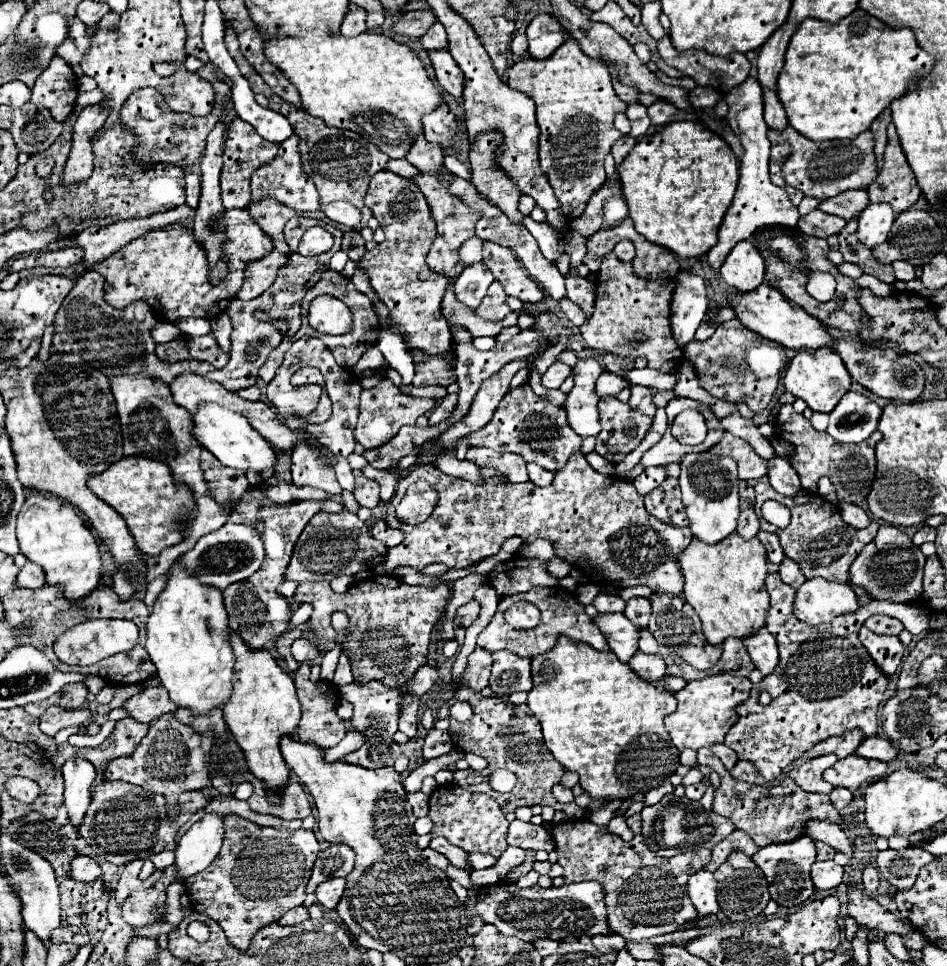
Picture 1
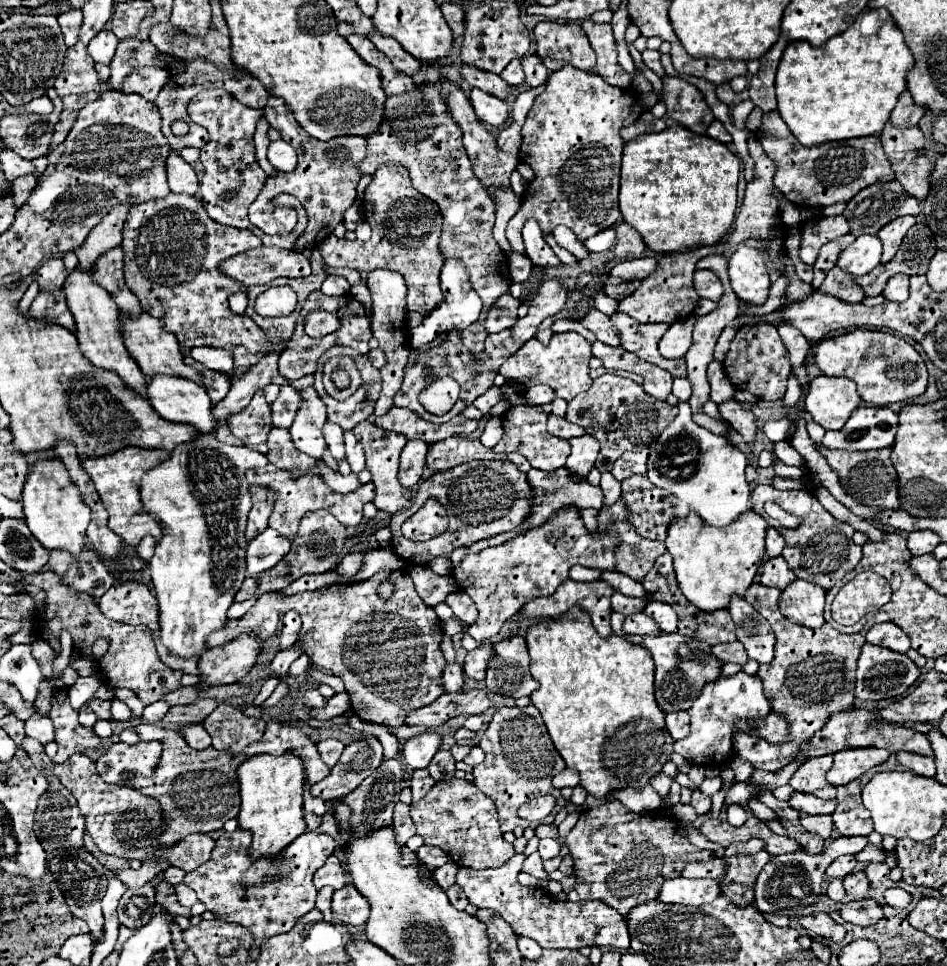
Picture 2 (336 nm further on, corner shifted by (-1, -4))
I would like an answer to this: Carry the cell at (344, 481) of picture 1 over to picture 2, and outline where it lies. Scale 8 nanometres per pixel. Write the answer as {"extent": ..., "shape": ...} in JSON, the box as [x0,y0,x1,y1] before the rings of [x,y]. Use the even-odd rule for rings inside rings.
{"extent":[323,421,345,461],"shape":[[[331,421],[325,423],[323,427],[323,437],[329,445],[329,451],[333,453],[333,457],[337,461],[345,459],[345,447],[343,447],[343,429],[339,429],[339,425],[333,425]]]}

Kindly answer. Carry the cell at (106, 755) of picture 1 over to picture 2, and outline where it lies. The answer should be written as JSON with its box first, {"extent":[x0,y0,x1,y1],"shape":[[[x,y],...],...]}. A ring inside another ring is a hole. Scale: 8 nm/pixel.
{"extent":[163,699,217,725],"shape":[[[199,699],[191,705],[177,705],[163,717],[163,725],[185,725],[185,723],[203,723],[205,717],[217,707],[215,699]]]}

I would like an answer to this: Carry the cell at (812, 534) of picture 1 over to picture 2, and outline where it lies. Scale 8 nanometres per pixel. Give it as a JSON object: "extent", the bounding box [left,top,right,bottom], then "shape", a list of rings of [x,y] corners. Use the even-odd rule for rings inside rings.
{"extent":[751,485,861,589],"shape":[[[757,485],[755,491],[751,493],[753,511],[765,517],[763,505],[767,501],[775,501],[785,511],[803,519],[803,523],[797,529],[779,529],[779,533],[785,537],[785,549],[781,555],[799,579],[817,583],[823,589],[831,589],[837,581],[841,581],[845,577],[845,573],[855,569],[855,565],[861,559],[861,547],[855,545],[851,539],[855,529],[843,521],[837,521],[823,505],[819,505],[819,501],[813,493],[809,493],[809,491],[777,491],[773,485]]]}

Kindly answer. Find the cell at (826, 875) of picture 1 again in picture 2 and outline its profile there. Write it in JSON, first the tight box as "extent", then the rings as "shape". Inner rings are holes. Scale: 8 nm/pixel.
{"extent":[827,855,857,879],"shape":[[[841,855],[841,857],[837,857],[837,859],[827,867],[827,875],[833,877],[833,879],[835,879],[835,877],[837,877],[837,879],[843,879],[843,877],[847,877],[849,873],[853,873],[855,865],[857,865],[855,855]]]}

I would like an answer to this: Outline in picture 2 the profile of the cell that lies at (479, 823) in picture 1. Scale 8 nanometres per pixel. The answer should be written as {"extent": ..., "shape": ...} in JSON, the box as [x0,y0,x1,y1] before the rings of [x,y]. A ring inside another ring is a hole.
{"extent":[411,777,515,867],"shape":[[[453,777],[451,781],[437,781],[423,799],[411,805],[411,819],[417,827],[417,835],[423,837],[425,845],[441,847],[459,867],[501,867],[515,855],[513,845],[505,843],[501,837],[493,799],[485,797],[473,783],[465,779]]]}

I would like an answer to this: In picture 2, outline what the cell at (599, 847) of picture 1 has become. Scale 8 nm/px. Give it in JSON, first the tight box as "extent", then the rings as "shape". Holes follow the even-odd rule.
{"extent":[565,799,713,915],"shape":[[[613,799],[601,807],[583,811],[577,825],[565,837],[569,853],[575,861],[575,867],[573,867],[575,891],[581,895],[581,899],[599,899],[599,901],[607,903],[609,907],[617,909],[621,915],[629,913],[629,909],[633,909],[633,905],[639,905],[641,901],[657,899],[657,893],[659,893],[663,881],[679,877],[687,863],[713,859],[711,851],[699,849],[699,847],[691,845],[685,837],[681,837],[677,833],[677,827],[679,827],[679,821],[671,813],[665,813],[665,815],[631,813],[617,799]]]}

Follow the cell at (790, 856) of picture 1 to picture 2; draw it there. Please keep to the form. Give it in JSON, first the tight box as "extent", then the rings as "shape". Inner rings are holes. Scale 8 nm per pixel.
{"extent":[755,837,869,919],"shape":[[[837,837],[819,855],[809,855],[803,851],[803,853],[793,853],[793,855],[787,853],[787,855],[771,857],[771,861],[761,869],[755,883],[757,909],[761,913],[785,915],[789,919],[805,915],[805,909],[811,907],[821,895],[821,879],[823,879],[825,869],[831,865],[831,861],[847,853],[859,853],[865,849],[867,843],[869,843],[867,837]]]}

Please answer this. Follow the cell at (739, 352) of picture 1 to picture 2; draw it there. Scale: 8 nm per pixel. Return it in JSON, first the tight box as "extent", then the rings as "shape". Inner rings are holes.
{"extent":[723,323,791,401],"shape":[[[769,323],[743,325],[735,335],[723,365],[729,381],[737,389],[747,389],[753,395],[761,397],[763,401],[779,401],[785,395],[787,377],[791,373],[791,361],[775,325]]]}

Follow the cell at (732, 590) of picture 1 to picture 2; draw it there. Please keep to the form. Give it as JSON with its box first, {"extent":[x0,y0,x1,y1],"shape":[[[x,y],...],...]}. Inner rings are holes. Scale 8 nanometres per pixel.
{"extent":[665,511,767,613],"shape":[[[745,511],[727,529],[717,529],[701,521],[697,513],[689,513],[683,519],[673,519],[667,531],[665,547],[673,555],[673,565],[677,573],[677,583],[681,593],[699,609],[711,613],[725,609],[733,593],[743,595],[757,569],[761,567],[765,555],[765,529],[767,523],[755,511]]]}

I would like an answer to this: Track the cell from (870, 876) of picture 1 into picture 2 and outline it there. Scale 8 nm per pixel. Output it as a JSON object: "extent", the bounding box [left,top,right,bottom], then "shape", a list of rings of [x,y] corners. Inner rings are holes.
{"extent":[843,871,869,899],"shape":[[[857,871],[857,873],[851,873],[849,877],[843,879],[843,887],[855,899],[865,899],[867,891],[869,891],[869,881],[867,881],[863,871]]]}

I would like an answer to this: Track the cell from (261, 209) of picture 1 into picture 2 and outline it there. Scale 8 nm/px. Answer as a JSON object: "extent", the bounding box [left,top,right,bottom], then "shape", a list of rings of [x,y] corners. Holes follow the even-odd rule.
{"extent":[249,97,367,247],"shape":[[[271,97],[267,107],[265,107],[265,119],[269,121],[269,125],[273,129],[279,129],[283,141],[291,143],[293,147],[299,147],[299,163],[297,163],[297,169],[293,173],[279,173],[277,177],[267,179],[265,189],[259,193],[259,197],[249,207],[249,215],[251,215],[251,209],[257,207],[255,205],[257,201],[267,201],[267,193],[295,195],[303,203],[307,217],[309,217],[309,225],[307,225],[305,233],[301,235],[301,241],[297,241],[297,247],[317,245],[327,235],[333,233],[333,229],[343,221],[343,213],[355,201],[355,195],[357,195],[355,187],[361,179],[357,173],[357,163],[361,163],[365,157],[367,141],[363,137],[357,137],[357,135],[335,137],[331,141],[317,141],[315,137],[309,137],[309,133],[305,133],[301,129],[301,125],[297,125],[297,121],[289,113],[289,109],[285,109],[285,103],[281,103],[275,97]]]}

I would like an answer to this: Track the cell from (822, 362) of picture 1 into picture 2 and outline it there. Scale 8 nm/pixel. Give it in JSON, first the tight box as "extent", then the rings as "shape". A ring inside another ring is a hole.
{"extent":[805,377,861,429],"shape":[[[815,377],[805,397],[805,409],[823,429],[843,429],[849,415],[861,405],[853,381],[843,377]]]}

